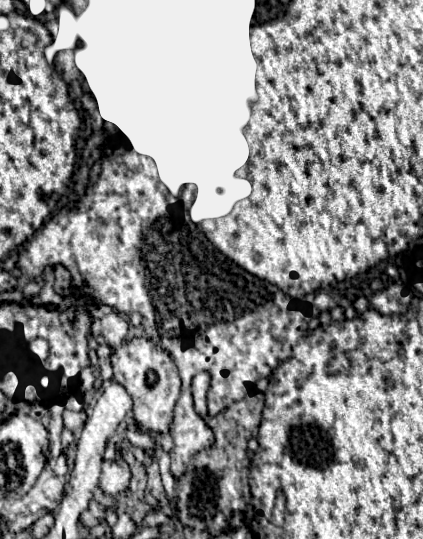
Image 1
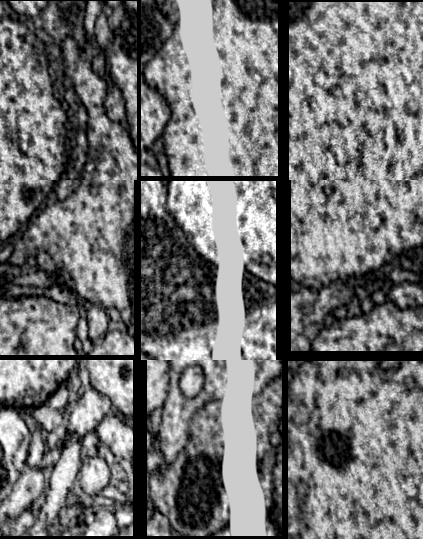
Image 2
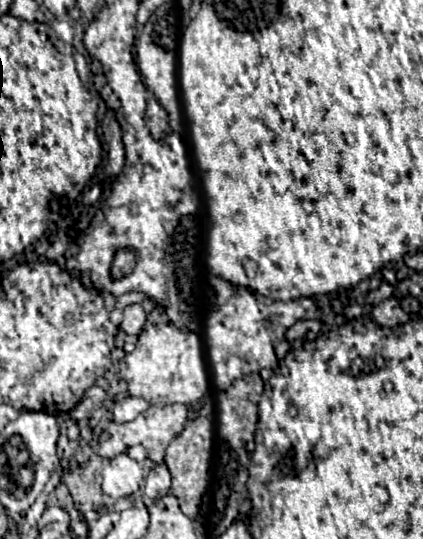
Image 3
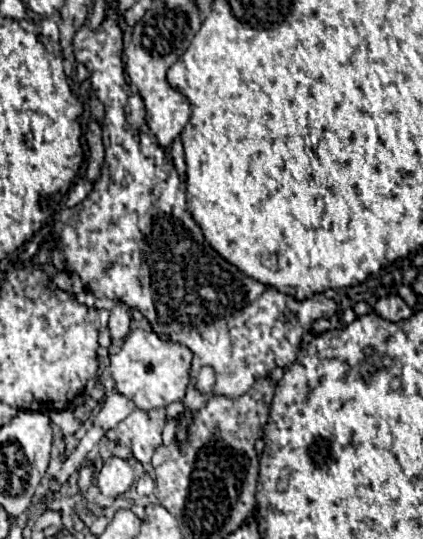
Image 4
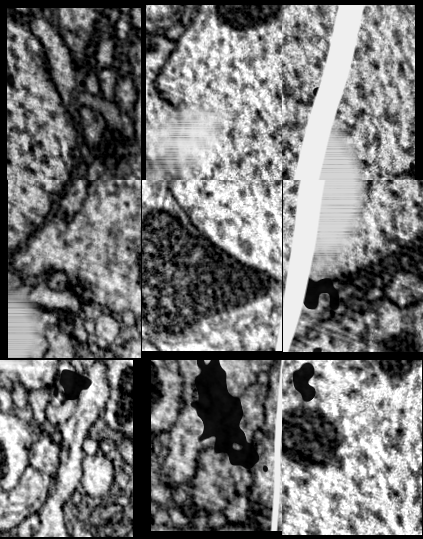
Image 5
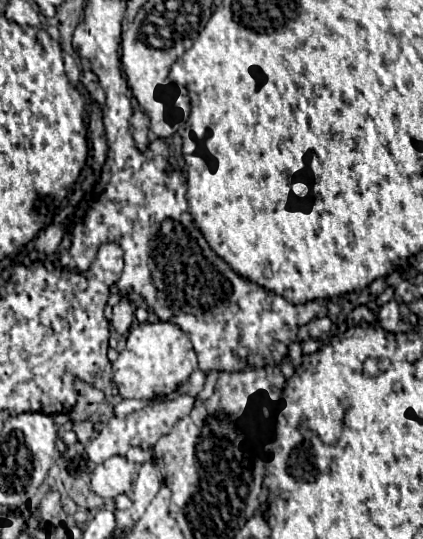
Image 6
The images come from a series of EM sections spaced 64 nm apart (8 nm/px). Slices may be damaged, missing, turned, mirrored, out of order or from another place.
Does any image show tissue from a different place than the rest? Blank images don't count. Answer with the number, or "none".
none

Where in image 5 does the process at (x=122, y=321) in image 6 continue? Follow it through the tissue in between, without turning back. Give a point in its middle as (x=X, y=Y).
(x=108, y=331)

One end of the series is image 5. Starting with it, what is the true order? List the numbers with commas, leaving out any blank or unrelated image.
5, 1, 2, 4, 3, 6

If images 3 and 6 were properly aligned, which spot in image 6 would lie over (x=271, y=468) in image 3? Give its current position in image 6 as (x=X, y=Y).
(x=285, y=467)

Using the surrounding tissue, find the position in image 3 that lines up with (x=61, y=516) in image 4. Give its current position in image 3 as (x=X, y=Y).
(x=65, y=516)

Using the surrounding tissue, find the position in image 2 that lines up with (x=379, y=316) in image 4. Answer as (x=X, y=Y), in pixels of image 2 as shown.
(x=396, y=306)

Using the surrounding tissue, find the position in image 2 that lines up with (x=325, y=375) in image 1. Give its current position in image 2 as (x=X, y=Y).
(x=341, y=375)

